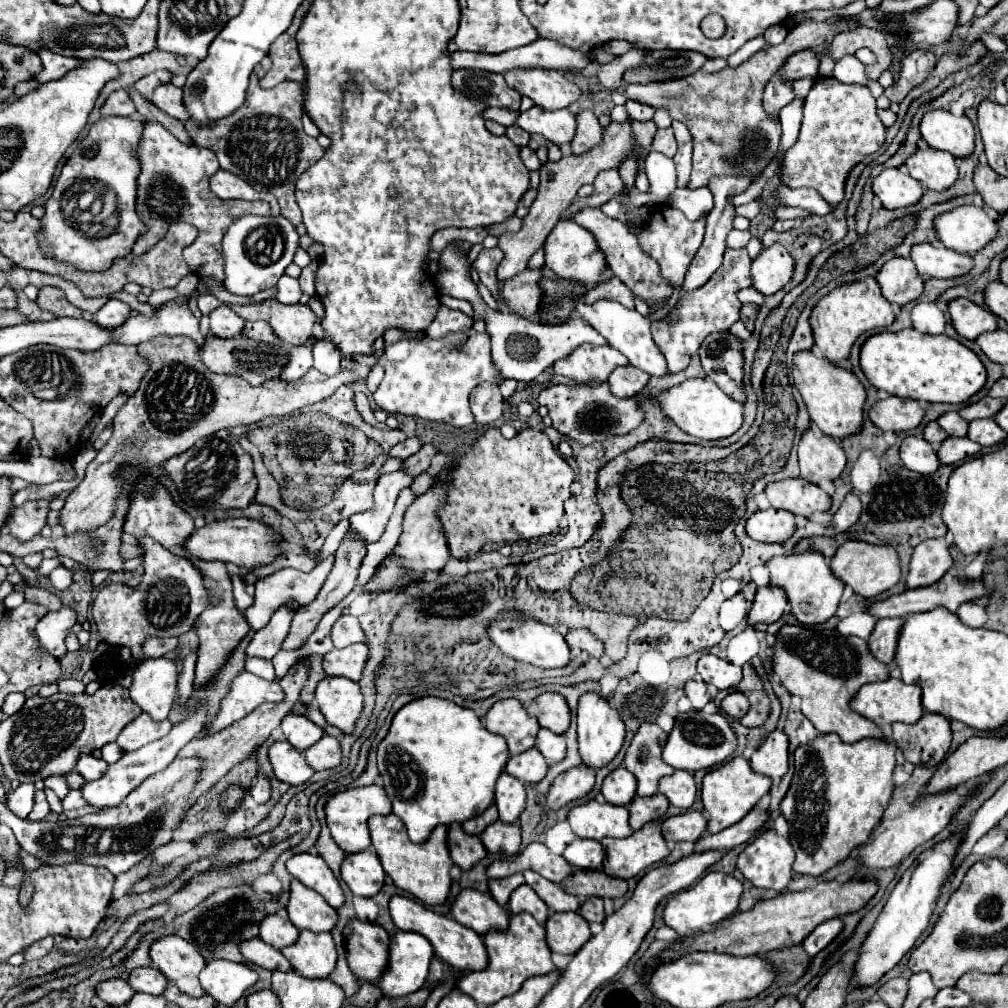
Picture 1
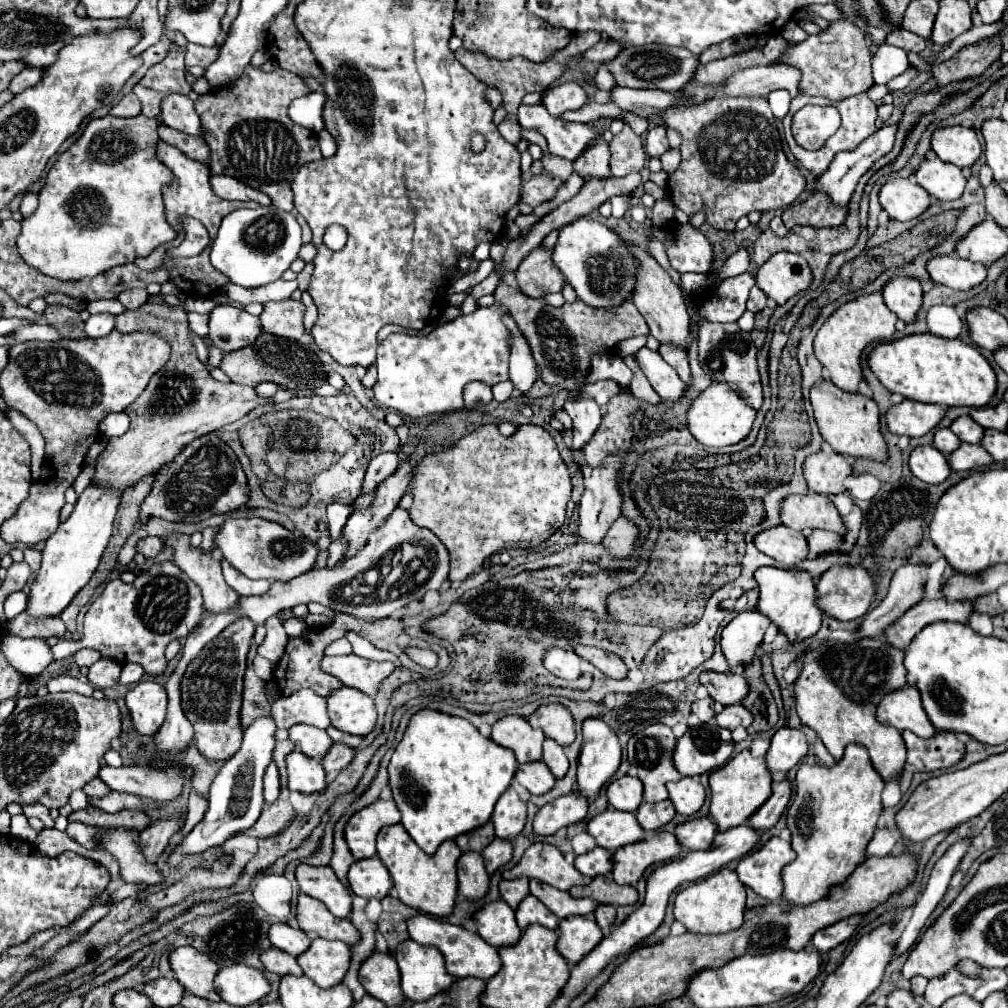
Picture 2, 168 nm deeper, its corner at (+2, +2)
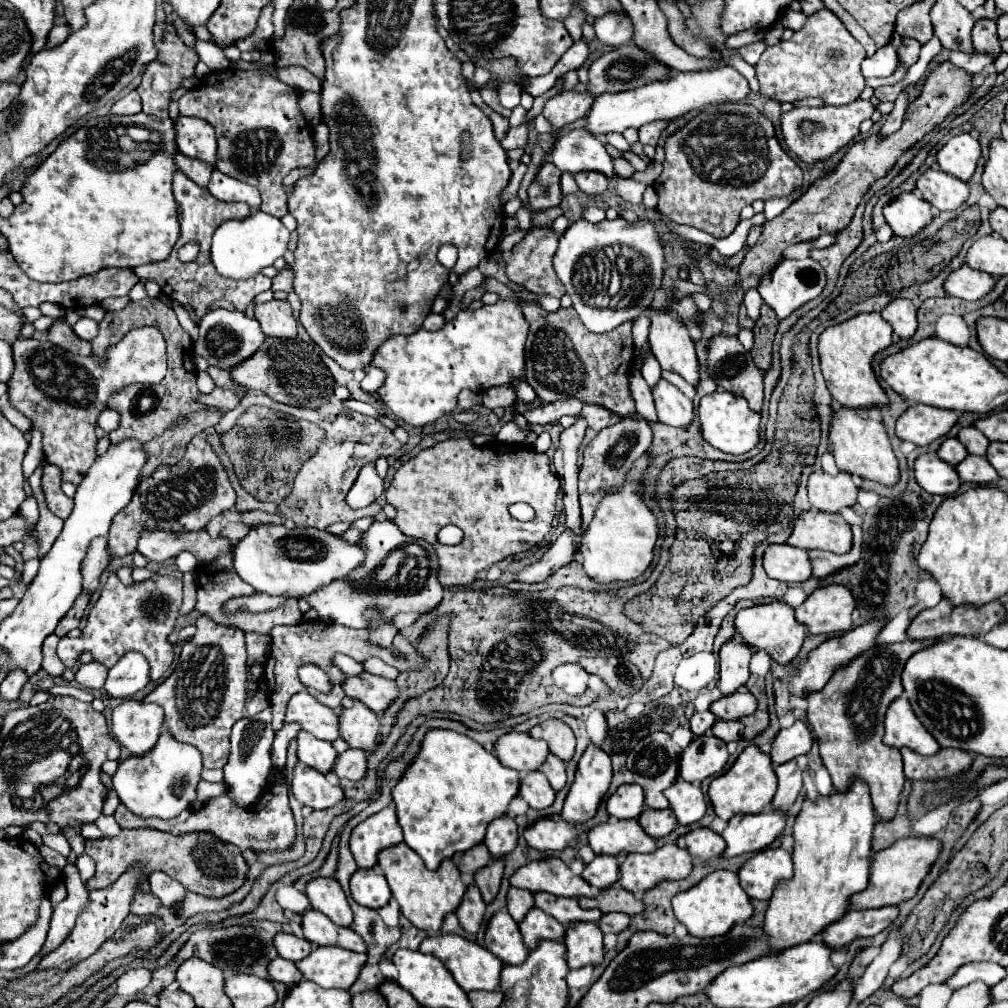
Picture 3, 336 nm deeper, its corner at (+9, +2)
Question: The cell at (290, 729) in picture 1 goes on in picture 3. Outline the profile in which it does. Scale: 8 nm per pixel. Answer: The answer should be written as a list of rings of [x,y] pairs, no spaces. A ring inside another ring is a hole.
[[[301,731],[299,733],[297,743],[299,743],[299,749],[297,749],[299,761],[303,761],[305,765],[321,771],[323,775],[327,775],[333,769],[335,759],[339,755],[337,755],[337,751],[333,749],[331,743],[319,741],[315,735],[311,735],[307,731]]]

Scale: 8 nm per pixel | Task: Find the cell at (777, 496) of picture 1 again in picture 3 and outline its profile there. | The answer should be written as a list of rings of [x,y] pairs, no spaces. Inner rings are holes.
[[[807,511],[795,521],[789,545],[805,551],[821,549],[843,555],[851,549],[851,527],[841,515],[827,515],[823,511]]]

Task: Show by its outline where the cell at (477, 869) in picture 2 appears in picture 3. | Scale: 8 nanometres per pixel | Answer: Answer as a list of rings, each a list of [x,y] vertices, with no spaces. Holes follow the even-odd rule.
[[[471,883],[469,889],[467,889],[467,895],[463,897],[463,903],[457,909],[459,925],[467,933],[477,933],[481,929],[483,915],[485,915],[485,903],[483,903],[483,899],[479,895],[479,889]]]

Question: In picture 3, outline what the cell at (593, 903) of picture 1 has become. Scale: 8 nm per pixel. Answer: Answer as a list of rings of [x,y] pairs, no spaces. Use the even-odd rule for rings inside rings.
[[[611,913],[611,915],[603,915],[603,919],[599,921],[599,927],[603,933],[621,933],[631,925],[631,917],[623,915],[623,913]]]

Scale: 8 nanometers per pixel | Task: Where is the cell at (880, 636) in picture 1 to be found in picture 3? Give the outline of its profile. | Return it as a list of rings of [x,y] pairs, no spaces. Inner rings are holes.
[[[943,599],[937,607],[921,611],[917,615],[917,619],[907,629],[907,637],[909,639],[937,639],[937,637],[945,637],[945,635],[981,637],[981,635],[989,633],[995,625],[999,625],[1005,619],[1005,615],[1007,615],[1007,611],[999,601],[987,603],[983,607],[955,607],[953,609],[953,607],[947,607],[947,601]]]

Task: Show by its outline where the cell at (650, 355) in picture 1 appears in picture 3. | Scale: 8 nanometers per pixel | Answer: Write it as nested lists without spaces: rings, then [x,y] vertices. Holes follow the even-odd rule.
[[[661,379],[653,389],[659,421],[671,427],[689,427],[693,423],[693,403],[671,383]]]

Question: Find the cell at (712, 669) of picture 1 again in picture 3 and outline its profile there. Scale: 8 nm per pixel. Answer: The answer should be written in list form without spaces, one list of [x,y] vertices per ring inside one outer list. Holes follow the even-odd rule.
[[[737,691],[737,695],[731,695],[731,699],[717,699],[711,705],[711,713],[717,719],[723,721],[739,721],[747,715],[753,715],[757,711],[757,699],[747,691]]]

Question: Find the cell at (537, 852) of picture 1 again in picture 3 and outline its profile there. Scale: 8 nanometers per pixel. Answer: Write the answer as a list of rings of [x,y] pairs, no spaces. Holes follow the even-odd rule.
[[[549,857],[543,861],[531,861],[523,865],[513,877],[511,885],[527,889],[531,893],[551,893],[557,897],[597,897],[597,889],[583,877],[575,875],[561,859]]]

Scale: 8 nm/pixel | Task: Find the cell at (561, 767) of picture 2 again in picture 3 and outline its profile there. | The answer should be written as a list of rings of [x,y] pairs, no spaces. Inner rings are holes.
[[[549,755],[549,757],[547,757],[547,763],[543,763],[541,771],[545,773],[545,777],[549,779],[549,783],[551,783],[551,787],[553,787],[555,791],[561,791],[561,789],[565,787],[565,783],[567,783],[565,763],[563,763],[559,757]]]

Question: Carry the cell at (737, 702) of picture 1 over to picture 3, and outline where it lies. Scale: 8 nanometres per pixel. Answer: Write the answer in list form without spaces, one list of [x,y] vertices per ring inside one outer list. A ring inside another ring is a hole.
[[[717,721],[713,727],[713,735],[725,743],[729,741],[739,741],[741,739],[741,731],[743,731],[743,723],[735,721],[735,723],[723,723]]]

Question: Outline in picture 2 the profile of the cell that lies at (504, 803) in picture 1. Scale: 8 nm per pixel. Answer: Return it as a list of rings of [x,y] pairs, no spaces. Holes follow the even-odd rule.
[[[508,787],[492,813],[492,823],[496,829],[496,837],[502,839],[514,839],[524,823],[526,823],[526,801],[520,799],[520,795],[514,791],[514,787]]]

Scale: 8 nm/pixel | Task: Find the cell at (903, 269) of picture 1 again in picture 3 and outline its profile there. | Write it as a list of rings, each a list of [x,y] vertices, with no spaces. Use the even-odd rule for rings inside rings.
[[[895,299],[883,311],[881,317],[893,327],[897,337],[911,339],[917,329],[917,307],[909,299]]]

